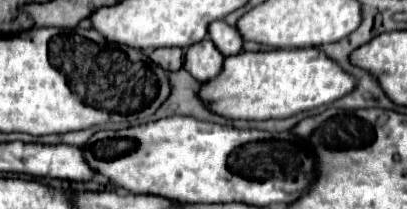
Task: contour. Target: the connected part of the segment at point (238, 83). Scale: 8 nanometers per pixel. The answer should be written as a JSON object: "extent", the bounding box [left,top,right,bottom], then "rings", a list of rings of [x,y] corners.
{"extent":[197,49,355,119],"rings":[[[317,49],[257,51],[225,57],[225,65],[213,81],[205,81],[197,97],[213,113],[229,119],[285,119],[301,111],[327,105],[353,91],[355,79],[349,77],[335,61]]]}

